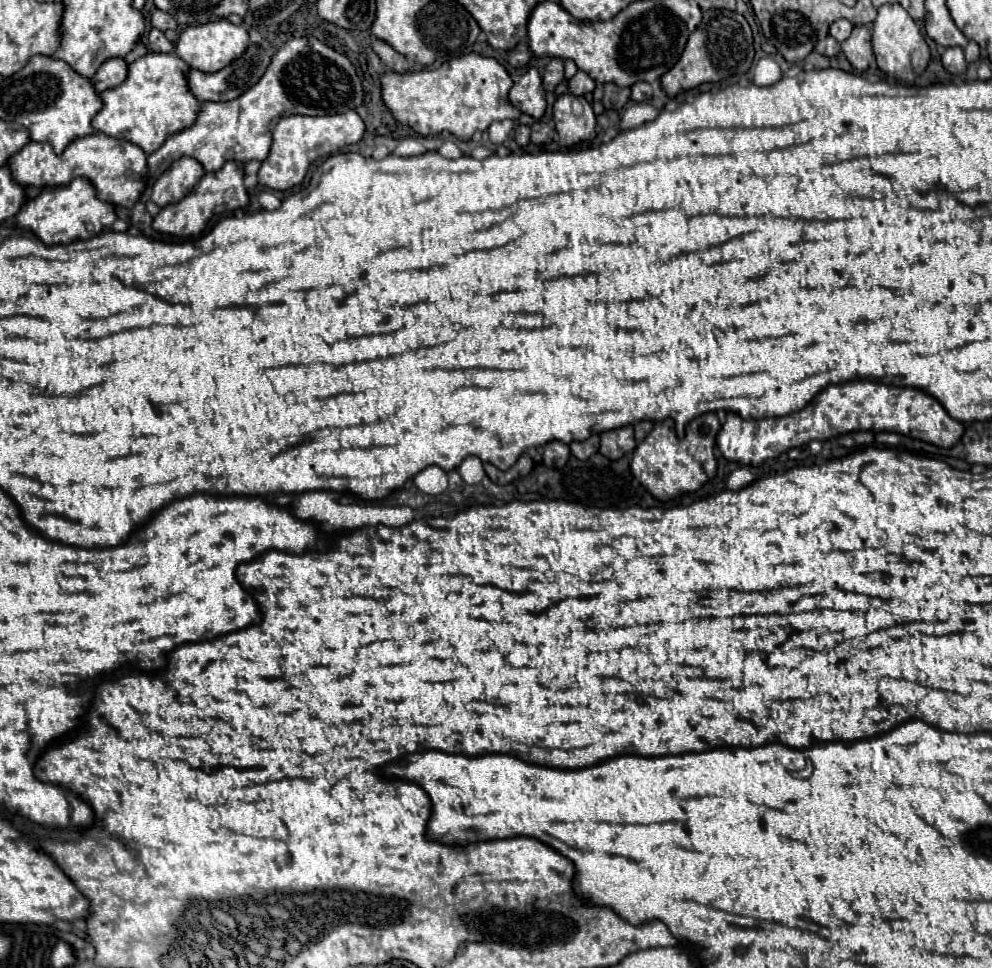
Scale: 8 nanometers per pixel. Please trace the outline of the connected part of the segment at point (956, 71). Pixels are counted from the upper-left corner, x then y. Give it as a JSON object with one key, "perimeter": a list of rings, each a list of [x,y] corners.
{"perimeter":[[[950,47],[946,49],[946,53],[942,55],[942,65],[948,73],[952,75],[962,75],[967,68],[966,59],[964,59],[964,53],[960,47]]]}

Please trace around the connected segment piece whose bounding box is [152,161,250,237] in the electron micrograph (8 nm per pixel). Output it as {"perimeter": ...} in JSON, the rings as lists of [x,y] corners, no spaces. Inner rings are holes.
{"perimeter":[[[228,161],[218,171],[218,175],[206,173],[198,181],[194,191],[190,191],[182,201],[160,209],[160,213],[154,217],[152,225],[156,231],[162,231],[162,233],[170,233],[170,235],[178,235],[178,237],[192,237],[192,235],[200,235],[200,231],[206,227],[206,223],[210,221],[210,217],[214,213],[242,209],[242,207],[248,207],[248,203],[250,203],[250,197],[248,197],[248,189],[244,187],[244,163]]]}

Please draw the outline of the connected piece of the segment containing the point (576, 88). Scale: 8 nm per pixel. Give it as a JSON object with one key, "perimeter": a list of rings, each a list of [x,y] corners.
{"perimeter":[[[578,71],[570,81],[568,81],[568,89],[572,95],[586,95],[586,93],[592,93],[596,87],[596,81],[584,73],[584,71]]]}

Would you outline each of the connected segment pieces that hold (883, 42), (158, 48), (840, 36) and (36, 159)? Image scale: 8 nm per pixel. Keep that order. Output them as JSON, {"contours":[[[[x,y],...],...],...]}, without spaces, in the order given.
{"contours":[[[[898,3],[894,5],[882,5],[878,9],[878,17],[874,21],[872,29],[872,47],[876,55],[878,69],[890,77],[896,77],[898,81],[914,83],[916,77],[920,77],[930,61],[930,49],[918,29],[918,25],[912,21],[912,17],[906,13],[906,9]]],[[[156,27],[150,29],[150,35],[148,35],[148,47],[156,53],[172,53],[174,51],[174,45],[166,39],[166,35],[162,31],[158,31]]],[[[838,19],[838,21],[834,21],[834,23],[830,25],[830,35],[832,35],[838,43],[842,43],[842,41],[848,39],[852,27],[854,27],[854,25],[852,25],[850,21],[846,21],[846,19]]],[[[92,133],[88,137],[74,139],[62,155],[56,155],[50,143],[36,143],[30,141],[16,157],[10,159],[8,167],[12,169],[12,175],[18,183],[22,185],[66,185],[76,177],[88,177],[98,191],[98,197],[102,201],[108,201],[112,205],[122,205],[122,207],[134,207],[136,201],[142,197],[146,189],[146,153],[124,139],[110,137],[106,133]]]]}

